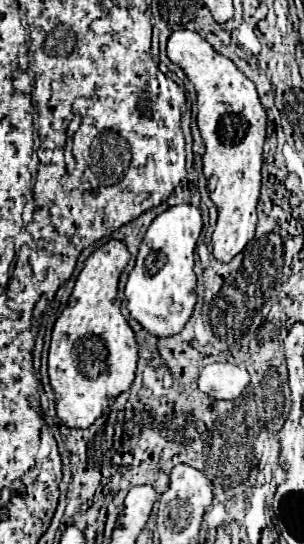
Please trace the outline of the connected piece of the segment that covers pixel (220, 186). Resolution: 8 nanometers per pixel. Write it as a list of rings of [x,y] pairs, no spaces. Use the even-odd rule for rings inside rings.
[[[174,31],[168,39],[168,57],[172,63],[176,63],[186,77],[192,81],[196,89],[196,101],[198,101],[198,129],[206,145],[204,153],[204,175],[208,179],[208,193],[214,205],[218,207],[218,223],[212,233],[212,255],[218,261],[228,263],[234,259],[248,241],[254,239],[256,229],[256,207],[260,201],[260,167],[262,167],[262,145],[266,139],[266,109],[262,107],[254,83],[224,55],[216,53],[212,45],[200,37],[196,31]]]

